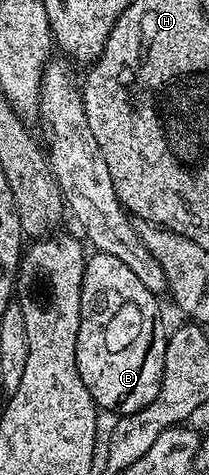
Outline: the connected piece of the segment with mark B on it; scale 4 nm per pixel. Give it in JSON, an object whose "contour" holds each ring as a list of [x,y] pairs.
{"contour":[[[93,252],[85,259],[83,284],[81,285],[81,319],[79,320],[79,340],[75,348],[75,360],[79,368],[79,376],[83,384],[87,384],[87,392],[97,402],[102,411],[114,410],[114,415],[139,412],[155,396],[163,380],[163,364],[165,363],[166,331],[161,331],[157,323],[158,295],[153,294],[123,260],[110,254]]]}

